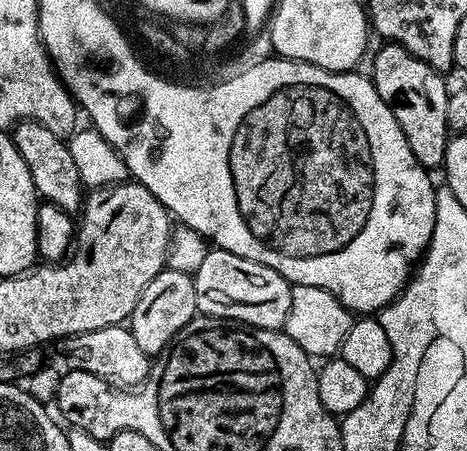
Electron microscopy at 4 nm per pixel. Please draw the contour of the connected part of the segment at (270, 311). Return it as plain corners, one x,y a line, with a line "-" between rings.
218,247
202,258
202,266
194,273
197,313
217,316
219,320
237,320
249,328
283,329
290,314
292,287
278,270

